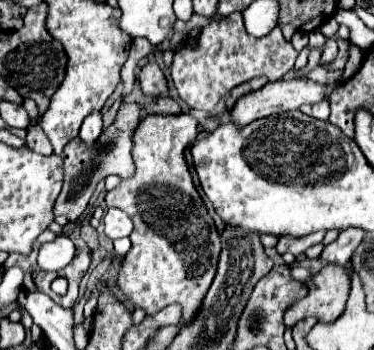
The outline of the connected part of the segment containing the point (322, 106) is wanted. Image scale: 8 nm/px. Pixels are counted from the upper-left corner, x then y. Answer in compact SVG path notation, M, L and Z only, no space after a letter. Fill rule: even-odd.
M325 99L325 101L317 103L317 105L303 105L301 111L303 111L305 115L315 117L315 119L327 119L327 117L329 117L329 101Z

